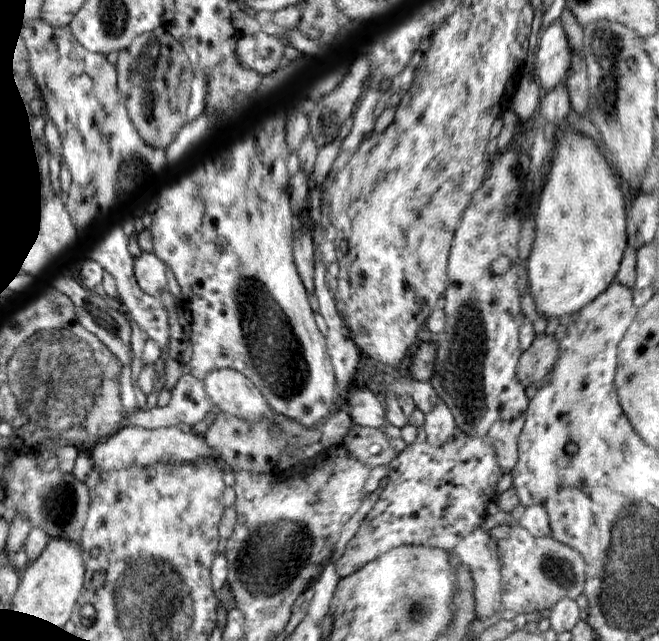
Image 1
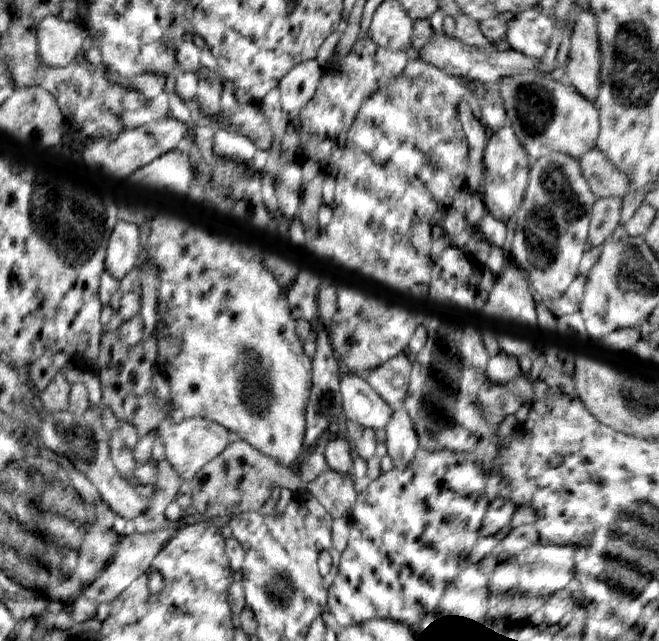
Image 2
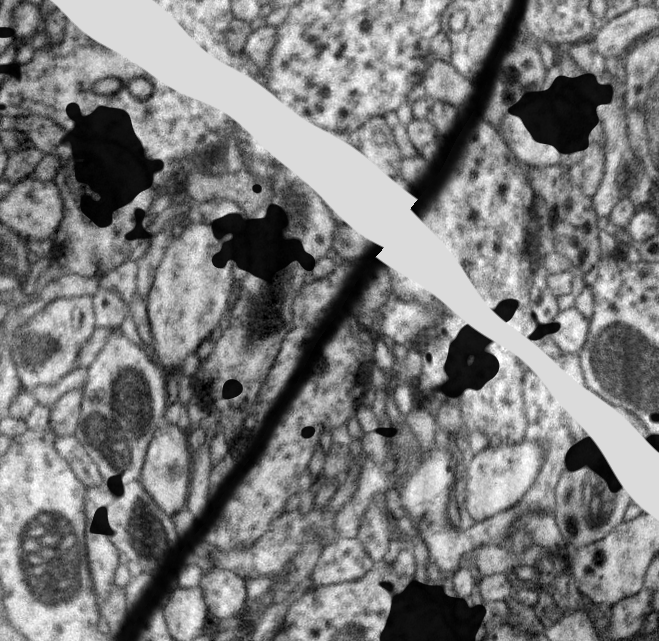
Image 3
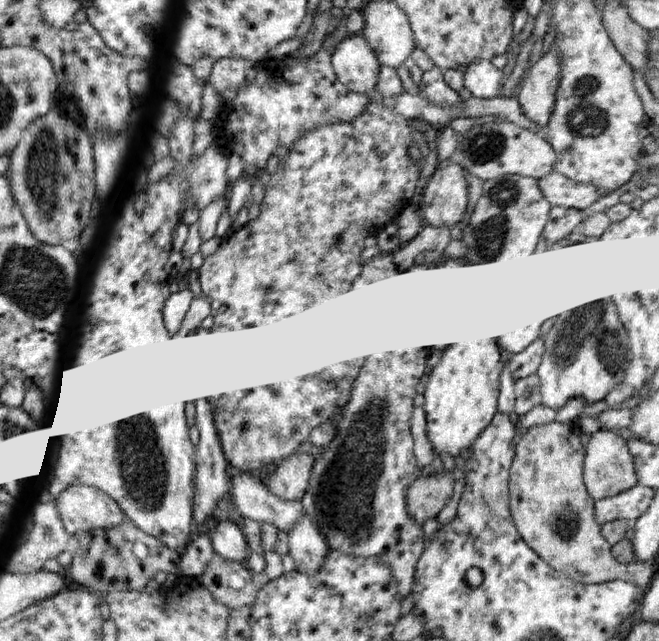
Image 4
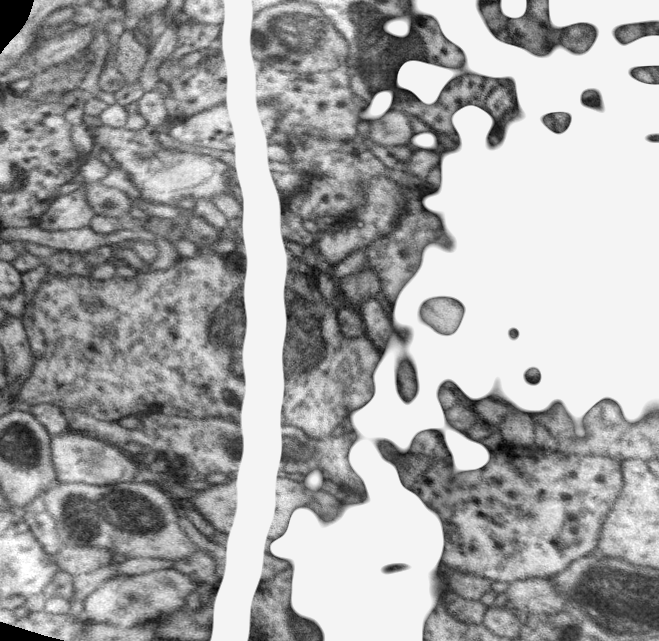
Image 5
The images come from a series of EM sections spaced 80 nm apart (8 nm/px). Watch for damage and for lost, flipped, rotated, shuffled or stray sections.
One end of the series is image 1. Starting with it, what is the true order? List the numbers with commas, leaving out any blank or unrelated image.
1, 4, 2, 3, 5

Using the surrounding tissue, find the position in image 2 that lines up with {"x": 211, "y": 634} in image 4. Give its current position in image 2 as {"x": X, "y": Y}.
{"x": 317, "y": 539}

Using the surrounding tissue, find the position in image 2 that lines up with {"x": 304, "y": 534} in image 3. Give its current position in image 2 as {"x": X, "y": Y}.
{"x": 334, "y": 102}

